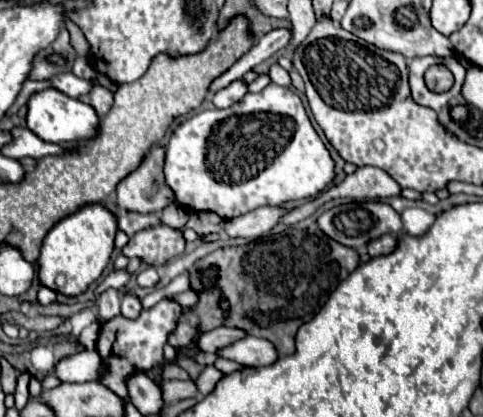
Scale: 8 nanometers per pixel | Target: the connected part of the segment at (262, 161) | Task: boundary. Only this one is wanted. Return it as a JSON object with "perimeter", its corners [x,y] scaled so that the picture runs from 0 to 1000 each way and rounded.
{"perimeter":[[[557,199],[536,223],[511,223],[491,252],[478,252],[470,261],[433,261],[433,266],[420,266],[420,271],[408,271],[400,281],[391,281],[387,290],[379,290],[375,300],[362,305],[362,314],[358,314],[354,333],[350,333],[350,348],[342,357],[342,434],[358,453],[362,477],[375,492],[391,496],[395,506],[408,506],[408,511],[412,506],[441,506],[441,511],[449,511],[466,530],[474,530],[482,520],[495,520],[503,511],[516,511],[516,506],[524,506],[532,496],[545,496],[545,492],[586,492],[586,487],[598,487],[598,482],[627,482],[627,477],[640,482],[640,477],[652,477],[681,444],[689,444],[689,429],[694,429],[694,386],[685,381],[685,367],[673,353],[673,343],[665,338],[665,329],[656,324],[656,314],[648,309],[623,237],[602,213],[578,209],[569,199]]]}

